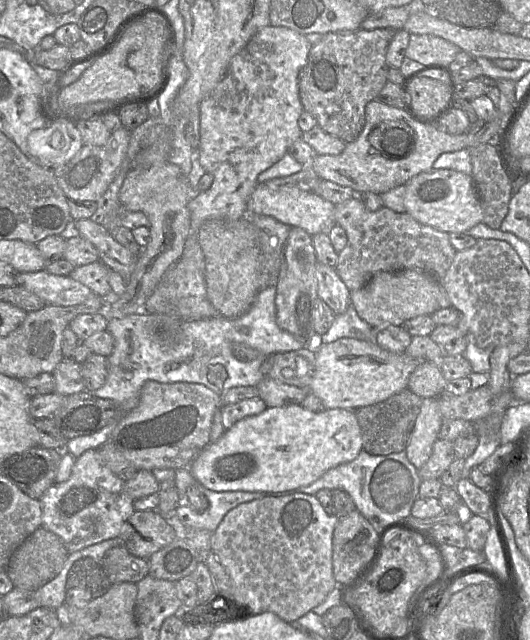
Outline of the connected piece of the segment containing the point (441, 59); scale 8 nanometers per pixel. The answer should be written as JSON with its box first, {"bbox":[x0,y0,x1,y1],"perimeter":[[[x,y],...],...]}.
{"bbox":[405,34,460,66],"perimeter":[[[411,34],[405,56],[423,66],[448,66],[460,51],[458,46],[441,37]]]}

